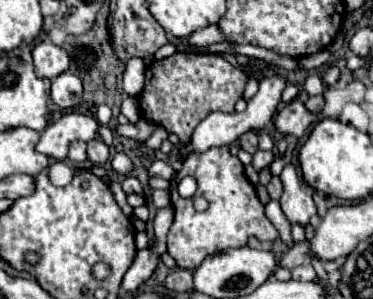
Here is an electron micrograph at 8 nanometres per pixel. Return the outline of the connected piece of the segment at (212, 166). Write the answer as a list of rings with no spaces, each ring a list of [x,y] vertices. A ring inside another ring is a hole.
[[[229,146],[209,148],[207,152],[191,152],[185,158],[183,168],[171,180],[169,192],[175,220],[167,234],[167,252],[179,268],[195,270],[203,262],[203,258],[211,254],[247,246],[247,240],[251,236],[259,242],[273,242],[279,236],[275,226],[267,220],[263,204],[257,198],[255,186],[245,176],[241,160],[229,152]],[[185,176],[193,176],[197,180],[197,196],[203,196],[209,202],[207,210],[197,212],[193,206],[193,198],[181,198],[177,194],[177,184]]]

